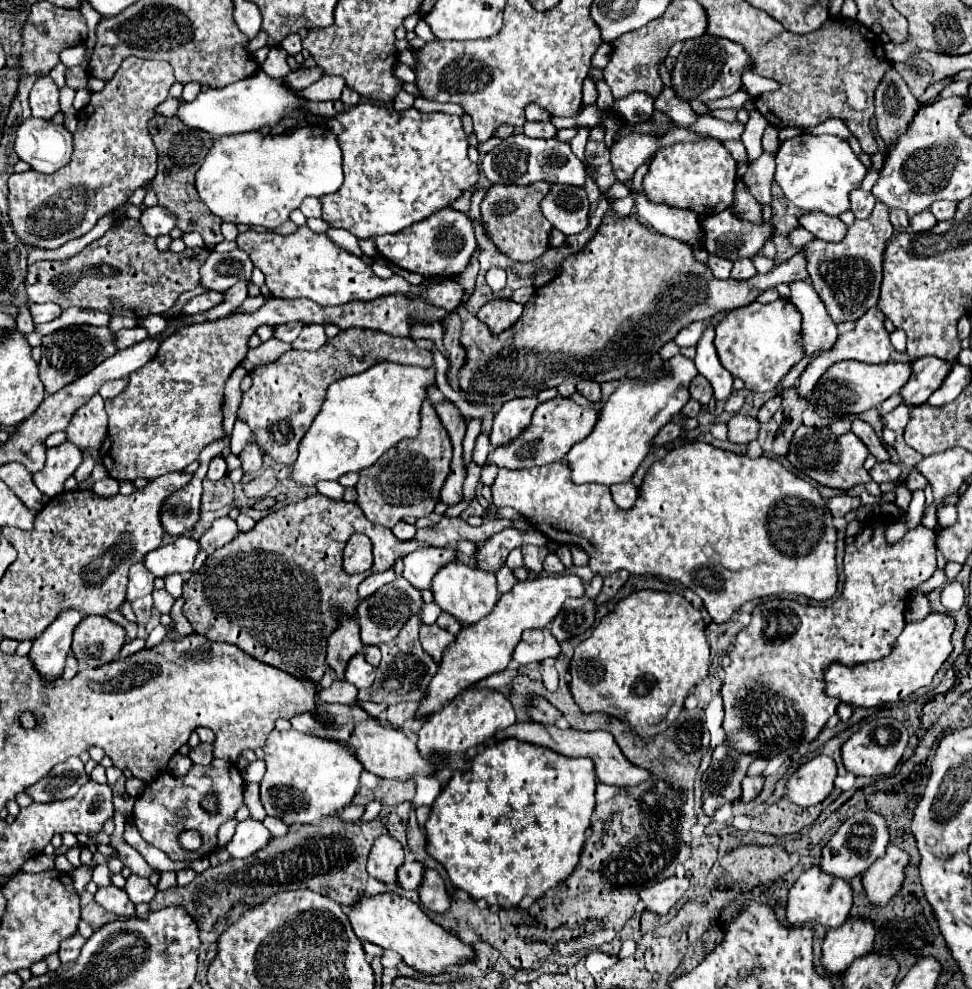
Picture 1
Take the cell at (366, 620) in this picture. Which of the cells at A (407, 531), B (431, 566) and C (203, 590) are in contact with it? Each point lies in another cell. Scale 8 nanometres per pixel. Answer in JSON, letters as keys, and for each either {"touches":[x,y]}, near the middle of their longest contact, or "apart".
{"A":"apart","B":{"touches":[411,583]},"C":{"touches":[359,624]}}

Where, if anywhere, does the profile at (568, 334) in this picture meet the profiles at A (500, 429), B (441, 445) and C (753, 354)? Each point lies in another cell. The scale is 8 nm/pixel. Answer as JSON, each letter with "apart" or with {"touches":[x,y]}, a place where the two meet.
{"A":{"touches":[519,397]},"B":"apart","C":{"touches":[742,306]}}

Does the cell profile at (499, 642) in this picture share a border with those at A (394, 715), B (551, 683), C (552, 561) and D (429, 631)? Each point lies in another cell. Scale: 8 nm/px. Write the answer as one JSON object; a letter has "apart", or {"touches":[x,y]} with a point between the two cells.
{"A":{"touches":[415,711]},"B":"apart","C":{"touches":[552,574]},"D":{"touches":[445,650]}}

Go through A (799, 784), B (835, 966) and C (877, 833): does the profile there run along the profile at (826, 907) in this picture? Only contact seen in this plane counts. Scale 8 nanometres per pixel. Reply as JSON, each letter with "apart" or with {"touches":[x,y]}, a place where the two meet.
{"A":"apart","B":{"touches":[840,925]},"C":{"touches":[831,875]}}

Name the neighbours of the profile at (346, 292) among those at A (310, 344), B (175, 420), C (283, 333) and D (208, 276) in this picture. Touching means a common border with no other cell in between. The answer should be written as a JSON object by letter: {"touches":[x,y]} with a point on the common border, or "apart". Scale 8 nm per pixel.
{"A":"apart","B":{"touches":[362,300]},"C":"apart","D":{"touches":[247,255]}}

